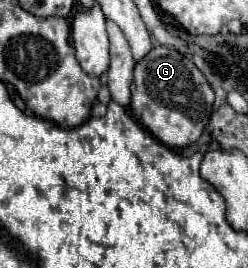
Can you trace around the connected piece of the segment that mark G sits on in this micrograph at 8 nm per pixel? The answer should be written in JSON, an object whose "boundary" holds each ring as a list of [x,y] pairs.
{"boundary":[[[155,46],[135,64],[131,110],[135,118],[165,146],[185,148],[201,136],[213,110],[213,90],[191,58],[167,46]]]}

